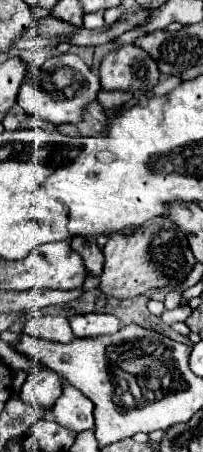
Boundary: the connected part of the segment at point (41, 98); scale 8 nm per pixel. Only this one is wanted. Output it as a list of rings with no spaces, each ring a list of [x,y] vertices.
[[[60,54],[60,56],[48,58],[40,68],[34,64],[28,64],[24,82],[16,96],[16,104],[26,114],[52,122],[56,126],[64,124],[64,122],[76,124],[82,118],[82,108],[86,106],[86,102],[96,100],[98,90],[100,90],[98,76],[80,60],[80,56]]]

